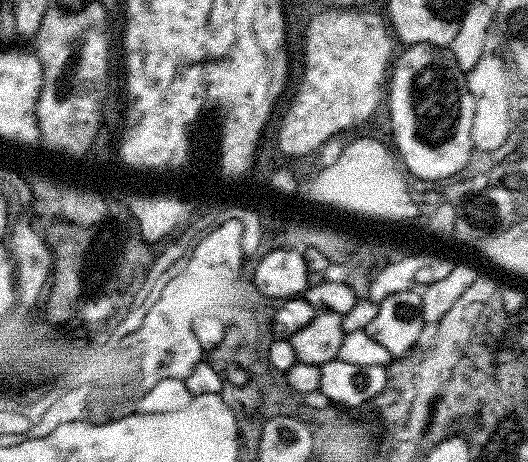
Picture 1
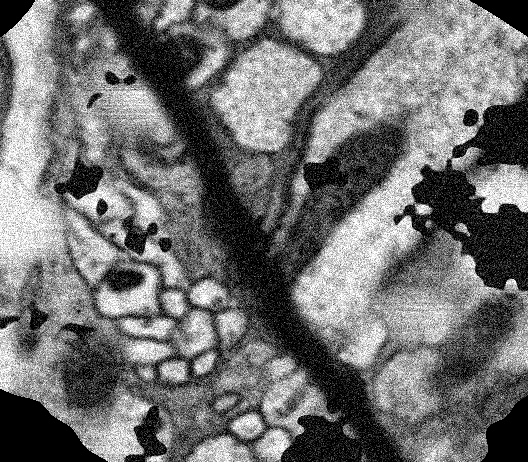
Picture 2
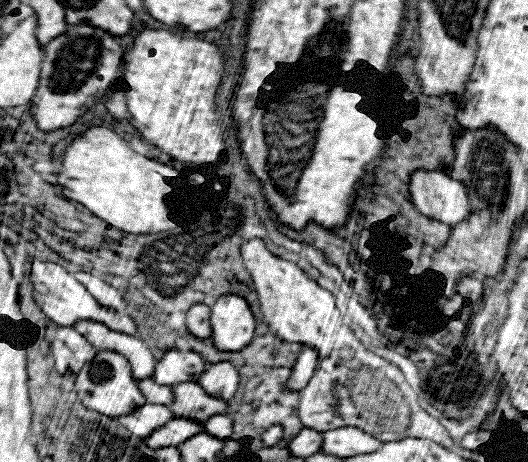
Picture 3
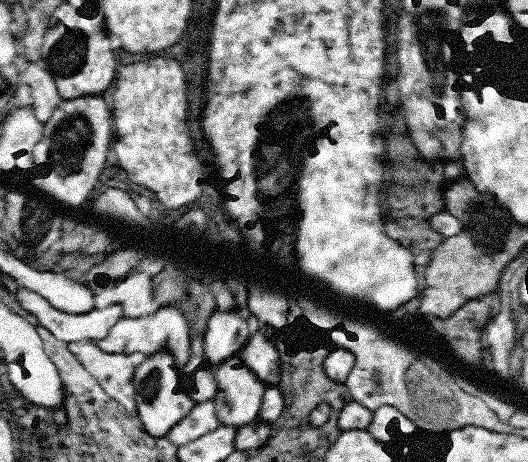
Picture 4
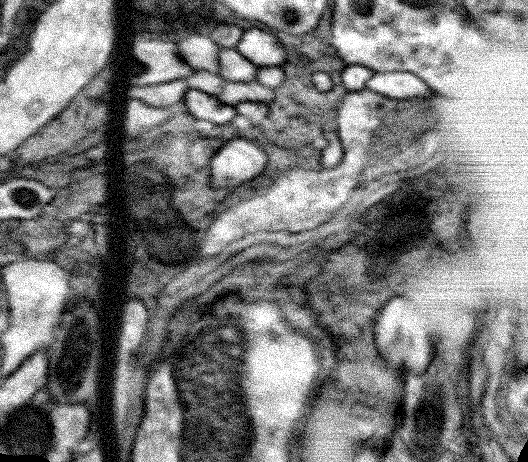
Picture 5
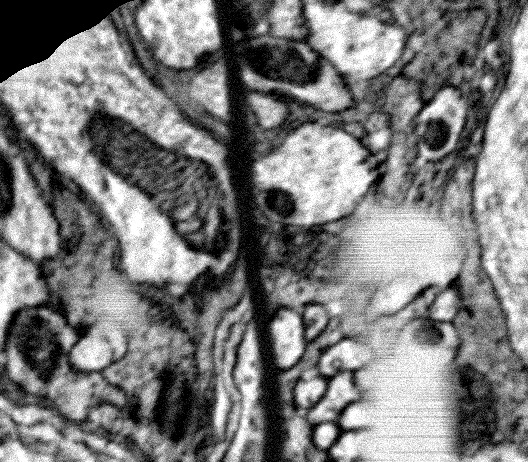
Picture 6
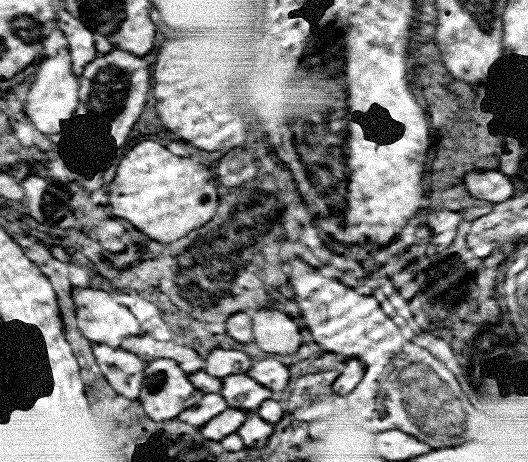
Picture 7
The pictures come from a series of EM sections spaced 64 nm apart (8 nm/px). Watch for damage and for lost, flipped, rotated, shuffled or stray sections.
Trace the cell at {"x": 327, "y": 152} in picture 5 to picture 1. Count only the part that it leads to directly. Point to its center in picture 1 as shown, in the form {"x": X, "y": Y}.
{"x": 207, "y": 329}

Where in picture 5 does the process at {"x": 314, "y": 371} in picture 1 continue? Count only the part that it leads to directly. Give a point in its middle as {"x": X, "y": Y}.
{"x": 266, "y": 50}

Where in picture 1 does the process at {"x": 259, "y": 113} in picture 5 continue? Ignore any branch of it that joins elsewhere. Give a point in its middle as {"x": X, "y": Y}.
{"x": 297, "y": 313}

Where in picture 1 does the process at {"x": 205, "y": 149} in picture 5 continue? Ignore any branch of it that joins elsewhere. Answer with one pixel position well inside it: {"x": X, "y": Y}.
{"x": 316, "y": 263}

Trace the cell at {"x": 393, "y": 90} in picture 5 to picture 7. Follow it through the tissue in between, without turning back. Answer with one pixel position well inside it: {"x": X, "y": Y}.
{"x": 393, "y": 446}

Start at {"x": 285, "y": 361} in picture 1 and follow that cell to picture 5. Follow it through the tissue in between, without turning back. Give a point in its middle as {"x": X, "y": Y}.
{"x": 273, "y": 77}

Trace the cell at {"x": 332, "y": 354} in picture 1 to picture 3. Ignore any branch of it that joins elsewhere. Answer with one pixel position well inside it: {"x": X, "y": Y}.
{"x": 188, "y": 401}

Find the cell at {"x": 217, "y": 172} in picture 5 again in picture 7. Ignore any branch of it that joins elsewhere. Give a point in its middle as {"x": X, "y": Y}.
{"x": 276, "y": 335}

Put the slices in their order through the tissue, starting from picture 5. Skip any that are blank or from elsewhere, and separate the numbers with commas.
5, 6, 3, 7, 2, 4, 1

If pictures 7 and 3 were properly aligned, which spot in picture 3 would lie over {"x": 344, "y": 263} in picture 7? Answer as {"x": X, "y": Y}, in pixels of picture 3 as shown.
{"x": 292, "y": 255}

